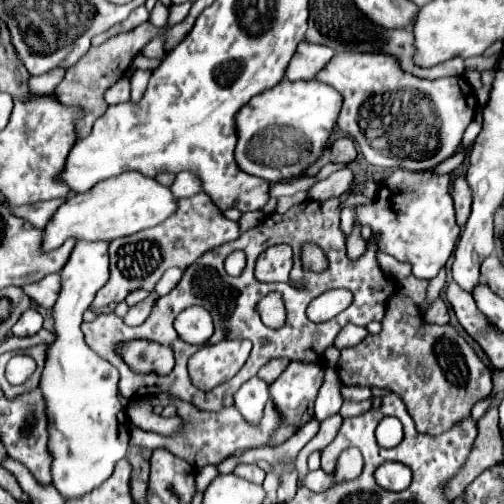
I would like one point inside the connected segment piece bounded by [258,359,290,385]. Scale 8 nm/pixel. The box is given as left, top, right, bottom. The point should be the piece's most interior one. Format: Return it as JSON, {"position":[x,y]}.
{"position":[272,369]}

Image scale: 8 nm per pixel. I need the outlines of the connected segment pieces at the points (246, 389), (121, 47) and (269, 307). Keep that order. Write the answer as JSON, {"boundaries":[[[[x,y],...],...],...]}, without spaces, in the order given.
{"boundaries":[[[[258,377],[246,381],[234,395],[236,409],[244,415],[246,421],[258,423],[262,417],[262,409],[268,401],[268,385]]],[[[190,13],[182,23],[178,23],[178,25],[174,25],[174,27],[168,27],[168,29],[158,29],[158,27],[154,27],[152,23],[142,23],[142,25],[138,25],[138,27],[132,29],[132,31],[120,33],[120,35],[116,35],[116,37],[104,41],[102,45],[96,45],[96,47],[92,45],[92,47],[88,49],[88,55],[84,55],[84,59],[80,59],[80,61],[76,63],[76,67],[70,67],[70,69],[68,69],[64,81],[56,87],[56,93],[54,93],[52,97],[56,97],[56,99],[58,99],[60,103],[64,103],[64,105],[80,105],[80,107],[84,109],[86,117],[84,117],[84,121],[82,121],[80,127],[78,127],[78,129],[80,129],[80,133],[78,133],[80,139],[90,133],[94,121],[106,111],[108,105],[106,105],[106,101],[104,101],[104,97],[102,97],[104,91],[106,91],[110,85],[114,85],[114,83],[126,73],[126,69],[130,67],[132,59],[148,45],[148,41],[152,41],[152,39],[158,37],[158,35],[164,35],[164,47],[166,47],[166,51],[170,51],[170,49],[176,47],[176,45],[184,39],[184,35],[192,29],[196,17],[198,17],[198,15]]],[[[270,293],[270,295],[266,295],[266,297],[258,303],[258,311],[260,311],[262,321],[264,321],[268,327],[278,329],[278,327],[284,325],[286,311],[284,311],[284,303],[282,303],[280,293]]]]}

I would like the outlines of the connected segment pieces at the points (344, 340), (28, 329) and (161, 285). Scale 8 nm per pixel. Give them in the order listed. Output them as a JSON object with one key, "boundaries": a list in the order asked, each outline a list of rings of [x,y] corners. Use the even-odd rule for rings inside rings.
{"boundaries":[[[[346,325],[346,327],[344,327],[344,331],[340,331],[340,333],[338,333],[338,337],[336,337],[334,345],[336,345],[338,349],[344,349],[344,347],[354,347],[354,345],[358,345],[358,343],[360,343],[366,335],[368,335],[368,331],[366,331],[364,327]]],[[[28,309],[12,327],[12,335],[16,337],[30,337],[42,329],[42,315],[36,309]]],[[[168,269],[166,275],[156,283],[156,289],[154,291],[158,295],[168,295],[180,283],[180,279],[182,279],[182,271],[180,269]]]]}

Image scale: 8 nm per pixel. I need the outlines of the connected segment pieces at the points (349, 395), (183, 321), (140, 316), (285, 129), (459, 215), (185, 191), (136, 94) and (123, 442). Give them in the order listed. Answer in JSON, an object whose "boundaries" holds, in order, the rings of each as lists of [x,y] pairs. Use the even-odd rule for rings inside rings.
{"boundaries":[[[[344,385],[342,387],[342,395],[344,395],[344,399],[364,401],[364,399],[370,399],[372,397],[372,391],[366,389],[366,387],[348,387],[348,385]]],[[[192,306],[182,311],[174,321],[180,339],[192,345],[204,345],[214,331],[212,317],[202,306]]],[[[150,293],[150,297],[148,297],[146,301],[142,301],[142,303],[134,305],[134,307],[130,307],[128,315],[124,317],[124,323],[130,325],[130,327],[136,327],[136,325],[144,323],[144,319],[148,317],[148,313],[150,313],[152,305],[156,303],[156,299],[158,299],[158,295],[156,295],[156,293]]],[[[282,79],[280,85],[252,97],[236,115],[238,129],[238,145],[236,145],[236,161],[240,169],[248,175],[262,177],[270,183],[292,181],[306,175],[306,169],[312,167],[324,153],[330,133],[336,127],[336,115],[340,115],[340,93],[334,87],[328,87],[320,81],[288,81]]],[[[464,175],[454,177],[452,199],[454,199],[454,207],[456,207],[456,223],[458,223],[460,227],[464,227],[466,221],[468,221],[470,203],[472,203],[472,193],[470,193],[470,187],[468,187]]],[[[184,171],[184,173],[176,175],[176,181],[172,185],[172,193],[176,197],[192,197],[192,195],[196,195],[200,191],[204,191],[204,189],[200,187],[200,181],[194,177],[194,173]]],[[[138,69],[134,75],[132,75],[132,99],[130,101],[140,101],[142,99],[142,95],[144,95],[144,91],[146,91],[146,85],[148,85],[148,79],[150,79],[150,75],[152,75],[152,71],[148,69],[148,71],[142,71],[142,69]]],[[[100,241],[76,243],[60,273],[62,293],[52,309],[56,341],[52,349],[48,349],[40,387],[48,413],[48,449],[54,457],[52,483],[62,497],[84,495],[104,483],[112,475],[116,461],[120,461],[128,449],[130,423],[126,407],[120,403],[119,372],[86,345],[80,331],[82,313],[110,277],[108,247],[110,243]]]]}

